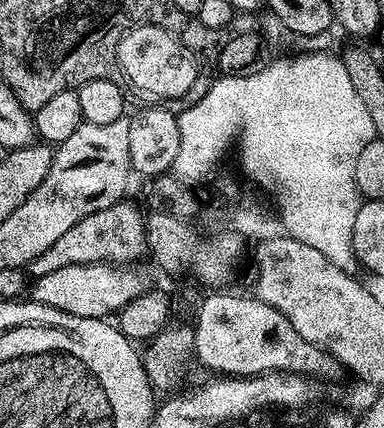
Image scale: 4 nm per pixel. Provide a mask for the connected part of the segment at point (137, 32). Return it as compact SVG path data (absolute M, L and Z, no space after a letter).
M144 25L133 27L123 34L119 42L117 67L133 86L147 95L156 95L159 101L174 101L183 95L200 78L200 64L175 35L163 27Z

